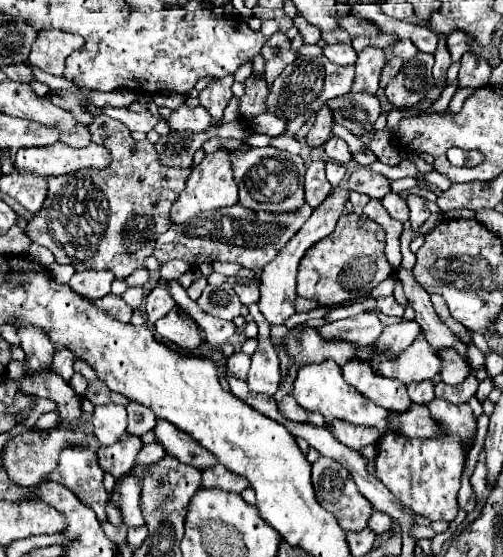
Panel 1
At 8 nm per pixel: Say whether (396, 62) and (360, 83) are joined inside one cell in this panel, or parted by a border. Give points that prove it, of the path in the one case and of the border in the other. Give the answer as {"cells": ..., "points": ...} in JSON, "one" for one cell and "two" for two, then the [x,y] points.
{"cells":"two","points":[[379,88],[380,75],[382,69],[384,68],[384,65],[387,63],[387,58],[389,55]]}

